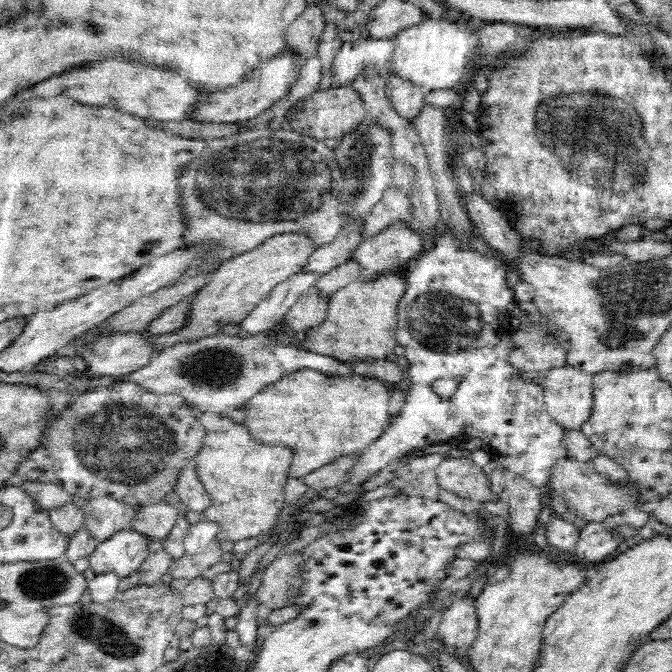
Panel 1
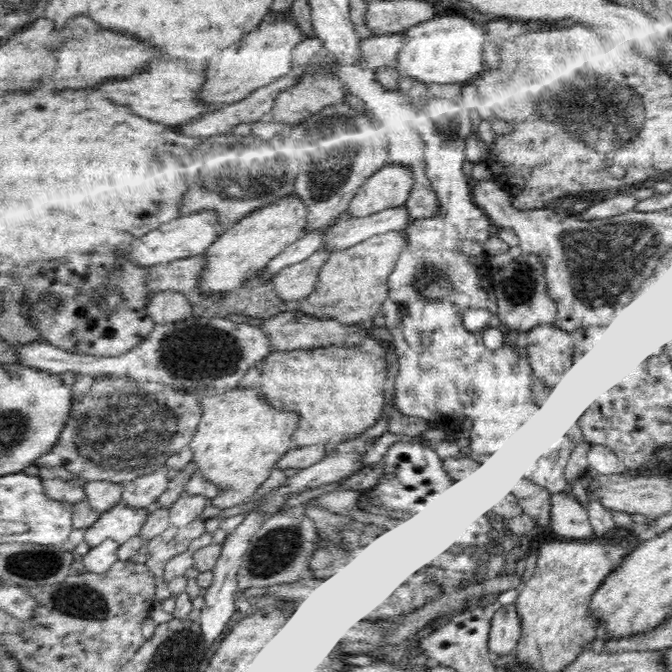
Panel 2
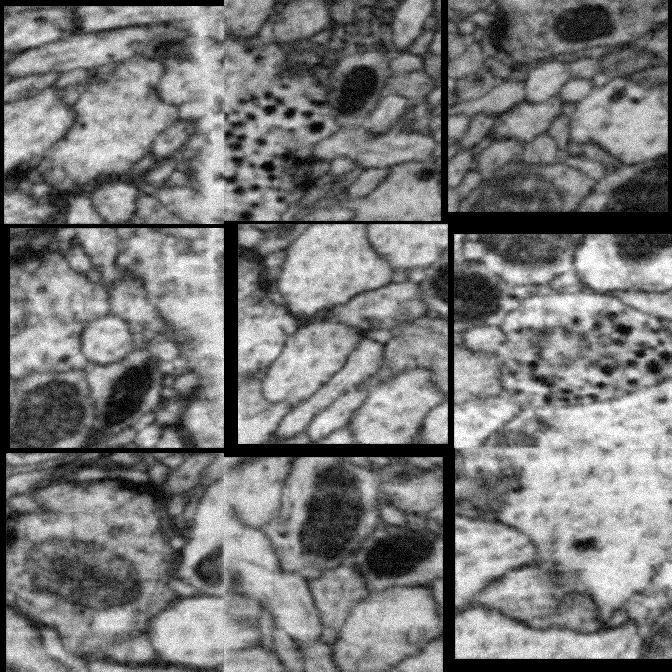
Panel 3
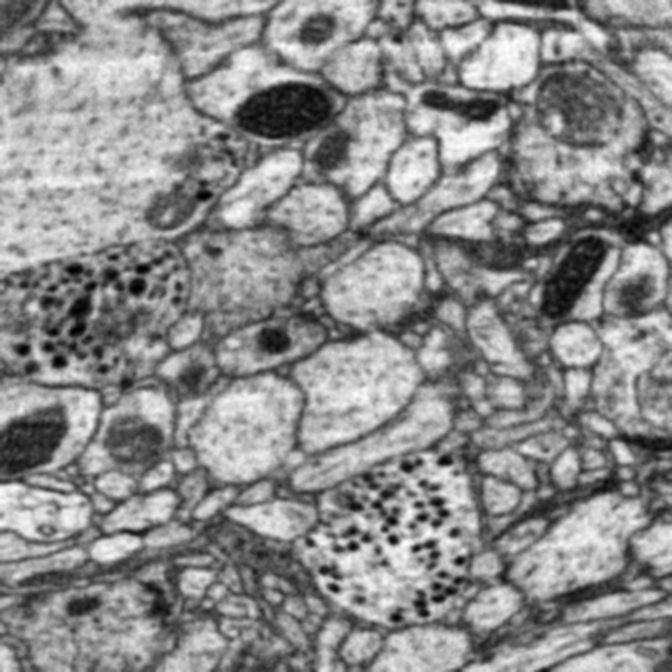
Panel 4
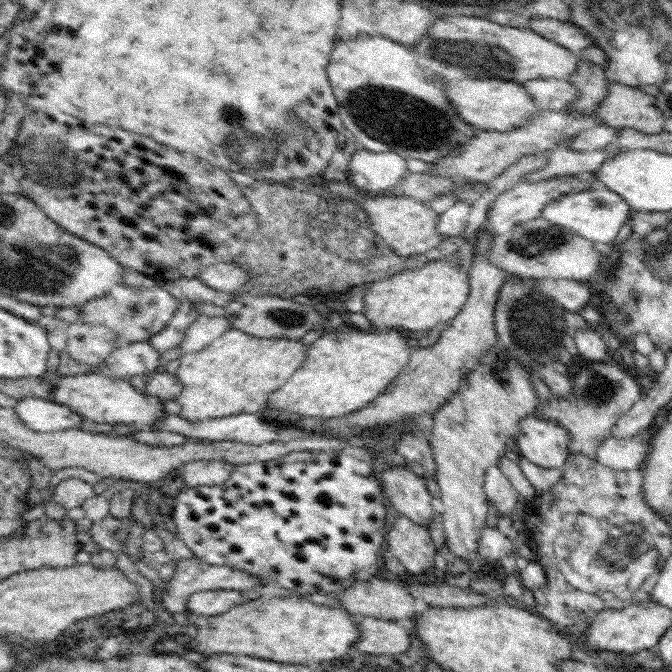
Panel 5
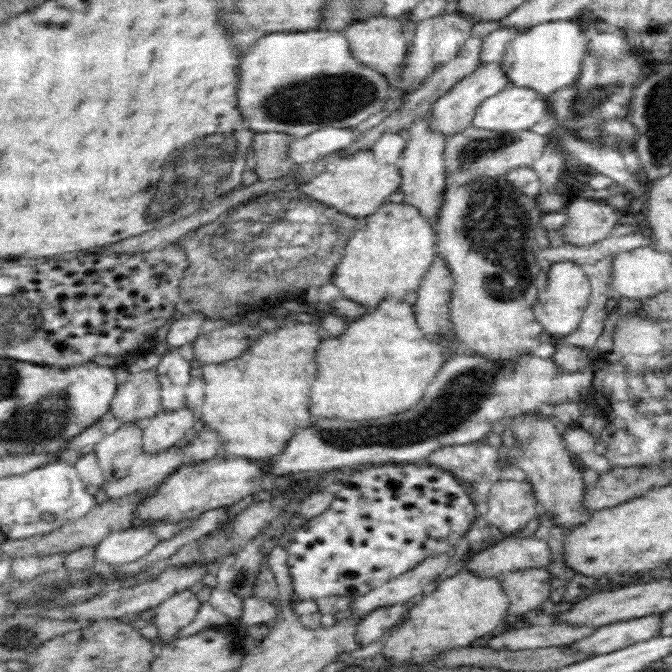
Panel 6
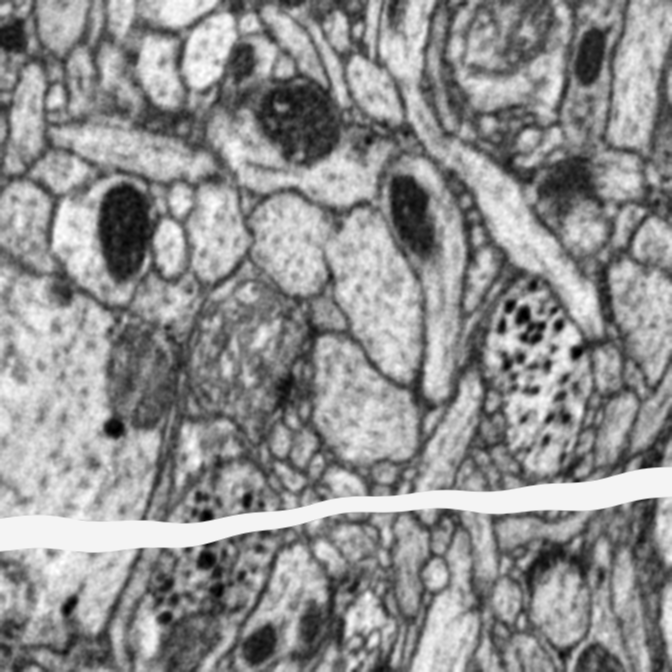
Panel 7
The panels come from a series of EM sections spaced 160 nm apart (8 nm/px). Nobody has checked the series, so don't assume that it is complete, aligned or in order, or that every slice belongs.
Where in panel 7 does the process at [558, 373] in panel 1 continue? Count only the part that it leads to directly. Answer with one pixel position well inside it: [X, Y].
[375, 90]

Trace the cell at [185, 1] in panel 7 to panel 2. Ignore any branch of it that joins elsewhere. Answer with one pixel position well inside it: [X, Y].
[442, 50]

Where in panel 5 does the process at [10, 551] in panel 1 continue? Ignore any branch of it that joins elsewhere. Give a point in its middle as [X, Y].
[0, 344]

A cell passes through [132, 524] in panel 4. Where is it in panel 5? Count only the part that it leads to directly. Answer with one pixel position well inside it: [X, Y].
[100, 398]

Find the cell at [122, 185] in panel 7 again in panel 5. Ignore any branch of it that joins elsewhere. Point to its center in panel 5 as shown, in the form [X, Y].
[380, 96]

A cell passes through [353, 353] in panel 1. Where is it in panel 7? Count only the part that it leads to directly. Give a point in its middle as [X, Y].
[291, 241]

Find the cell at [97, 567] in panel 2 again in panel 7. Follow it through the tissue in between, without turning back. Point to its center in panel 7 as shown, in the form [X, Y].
[436, 574]

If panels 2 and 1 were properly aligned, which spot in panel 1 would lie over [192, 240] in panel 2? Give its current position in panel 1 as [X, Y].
[217, 250]

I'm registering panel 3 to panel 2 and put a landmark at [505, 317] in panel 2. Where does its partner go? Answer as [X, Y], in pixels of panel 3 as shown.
[154, 353]

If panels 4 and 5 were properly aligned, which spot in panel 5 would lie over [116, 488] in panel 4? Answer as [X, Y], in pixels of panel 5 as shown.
[77, 363]

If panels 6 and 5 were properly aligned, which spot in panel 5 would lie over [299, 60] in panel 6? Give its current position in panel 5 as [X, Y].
[405, 76]

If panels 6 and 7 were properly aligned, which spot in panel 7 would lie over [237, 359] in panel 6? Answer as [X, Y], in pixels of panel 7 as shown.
[334, 423]

